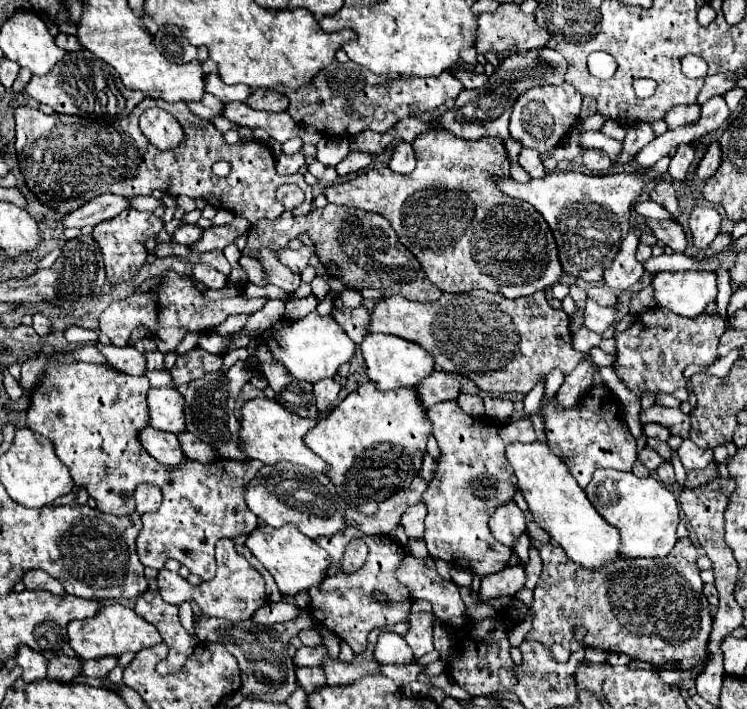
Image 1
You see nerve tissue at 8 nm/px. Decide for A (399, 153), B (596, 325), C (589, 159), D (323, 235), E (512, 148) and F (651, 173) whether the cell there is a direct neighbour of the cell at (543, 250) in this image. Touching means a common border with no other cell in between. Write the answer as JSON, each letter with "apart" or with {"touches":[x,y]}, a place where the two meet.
{"A":{"touches":[403,173]},"B":"apart","C":"apart","D":{"touches":[396,235]},"E":{"touches":[506,151]},"F":{"touches":[535,210]}}

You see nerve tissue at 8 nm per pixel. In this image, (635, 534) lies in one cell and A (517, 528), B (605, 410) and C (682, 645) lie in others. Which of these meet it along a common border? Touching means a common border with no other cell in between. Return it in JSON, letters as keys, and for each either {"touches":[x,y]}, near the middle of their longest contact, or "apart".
{"A":"apart","B":{"touches":[604,468]},"C":{"touches":[652,558]}}

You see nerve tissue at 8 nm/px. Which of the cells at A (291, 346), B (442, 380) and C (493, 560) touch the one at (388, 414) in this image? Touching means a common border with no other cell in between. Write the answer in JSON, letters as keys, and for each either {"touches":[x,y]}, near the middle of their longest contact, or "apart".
{"A":{"touches":[323,379]},"B":{"touches":[420,398]},"C":{"touches":[430,421]}}

